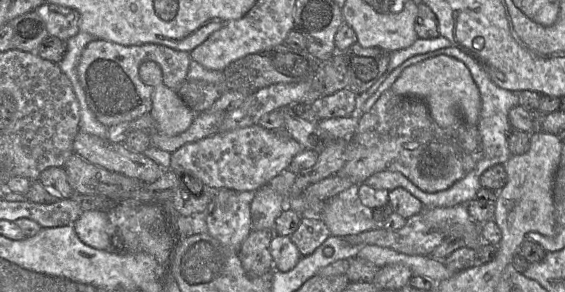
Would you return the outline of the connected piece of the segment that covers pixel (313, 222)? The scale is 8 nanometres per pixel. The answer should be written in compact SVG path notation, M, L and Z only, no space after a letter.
M302 216L297 230L289 236L301 256L312 254L329 236L330 231L320 216Z

